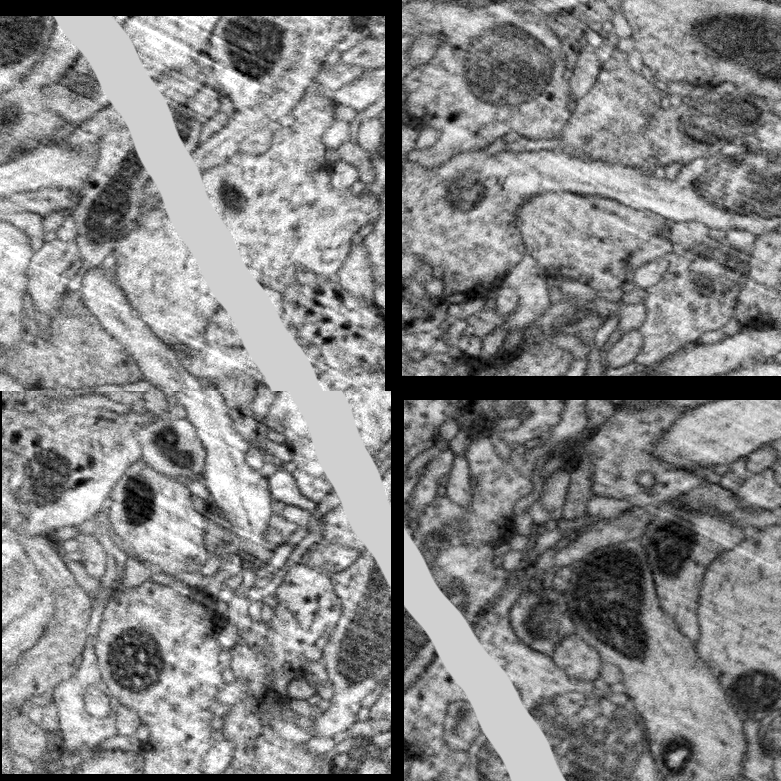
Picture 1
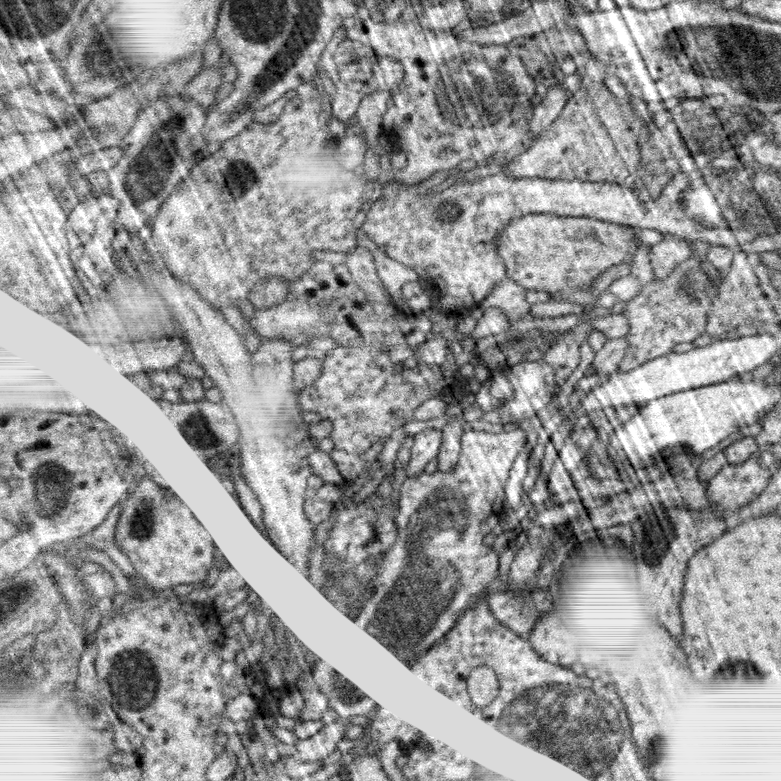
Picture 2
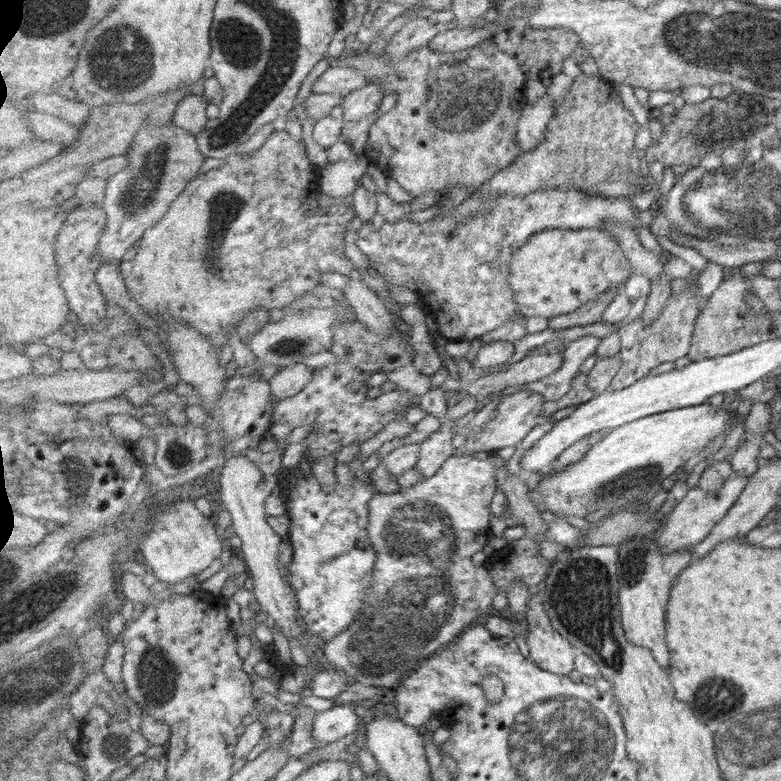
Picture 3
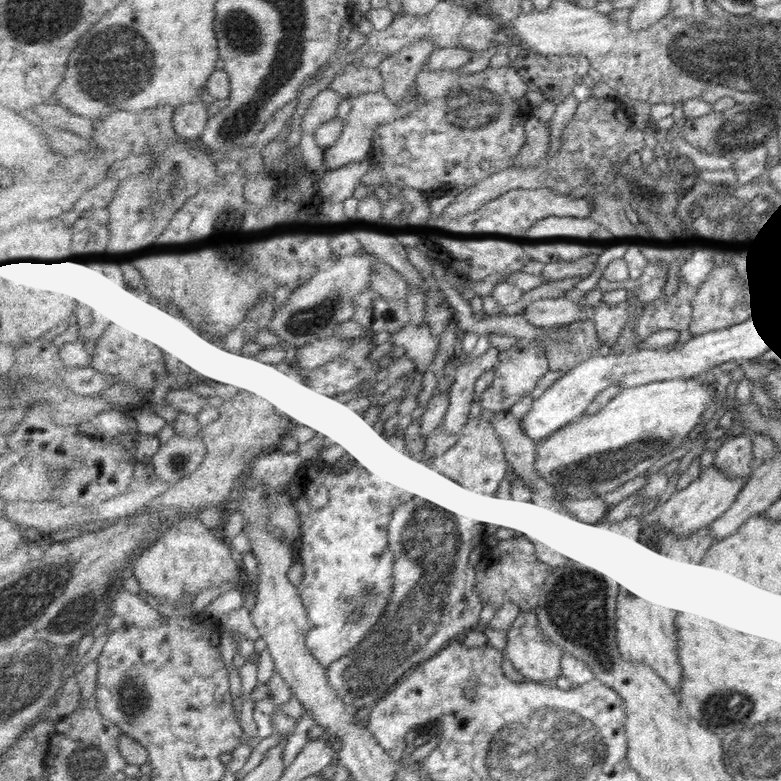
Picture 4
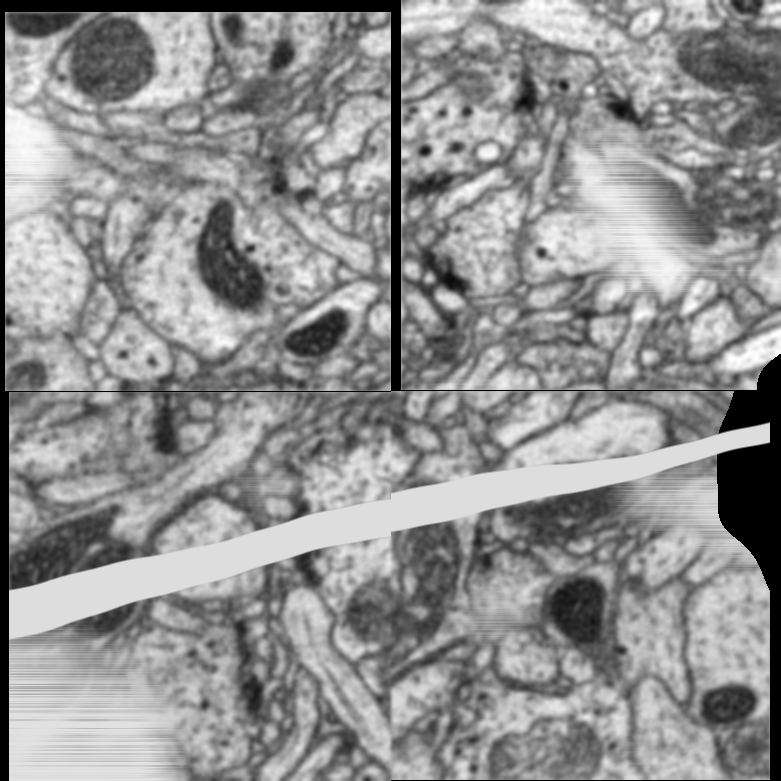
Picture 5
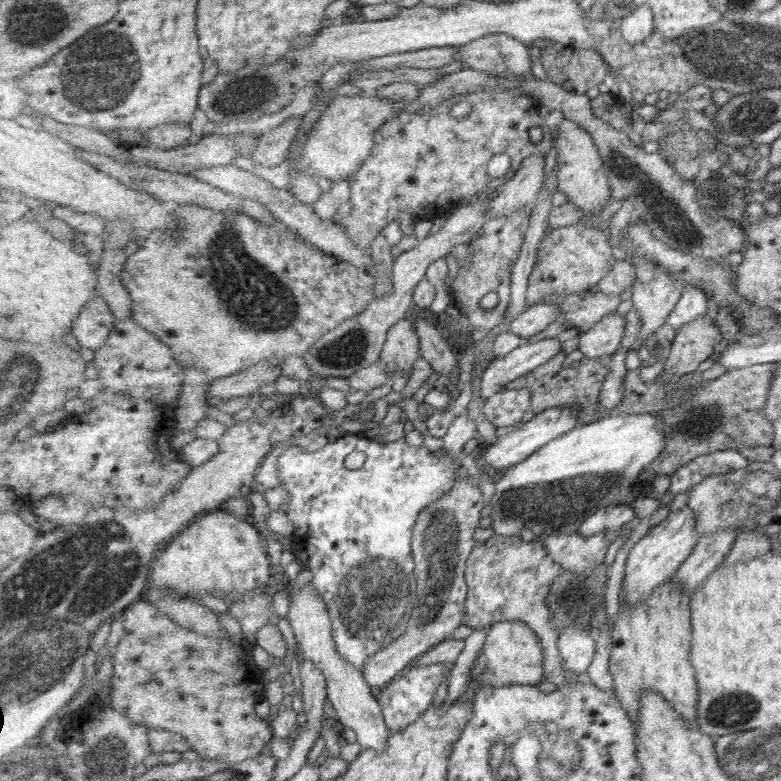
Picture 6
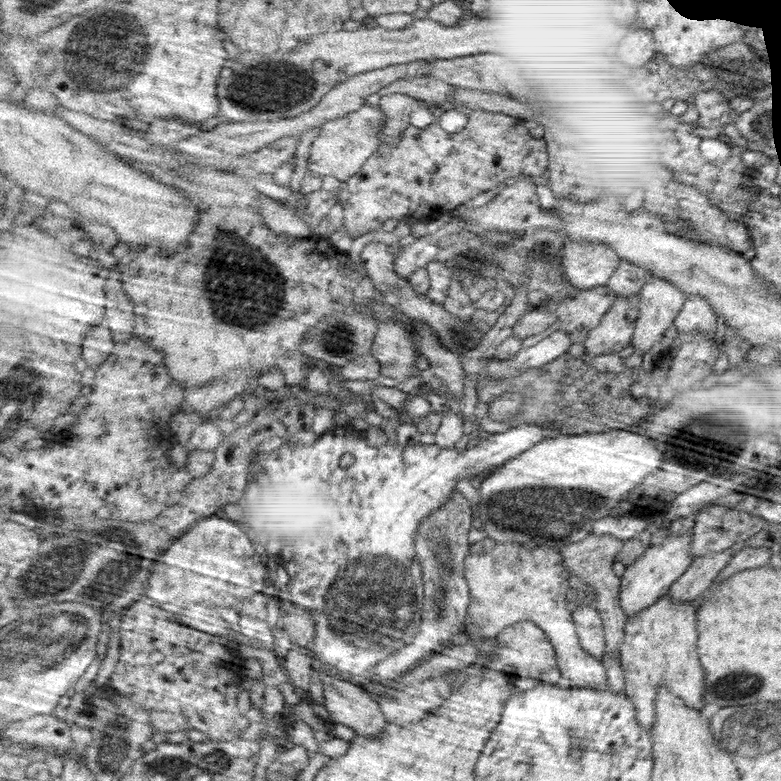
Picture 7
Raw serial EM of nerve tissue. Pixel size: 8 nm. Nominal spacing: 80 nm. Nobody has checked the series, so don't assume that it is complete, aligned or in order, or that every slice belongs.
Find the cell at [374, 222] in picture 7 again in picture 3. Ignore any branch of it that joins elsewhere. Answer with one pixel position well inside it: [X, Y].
[456, 117]

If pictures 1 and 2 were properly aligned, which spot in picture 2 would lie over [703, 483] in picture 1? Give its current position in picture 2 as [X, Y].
[682, 469]

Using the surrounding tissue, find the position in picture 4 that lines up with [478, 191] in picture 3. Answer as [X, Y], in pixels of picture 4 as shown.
[482, 182]

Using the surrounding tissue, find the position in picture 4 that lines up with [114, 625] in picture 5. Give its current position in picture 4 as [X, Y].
[89, 623]

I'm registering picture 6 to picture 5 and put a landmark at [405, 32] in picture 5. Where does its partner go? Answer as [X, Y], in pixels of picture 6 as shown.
[408, 39]

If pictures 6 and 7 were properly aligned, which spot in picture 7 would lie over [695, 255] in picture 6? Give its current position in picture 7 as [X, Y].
[702, 254]

